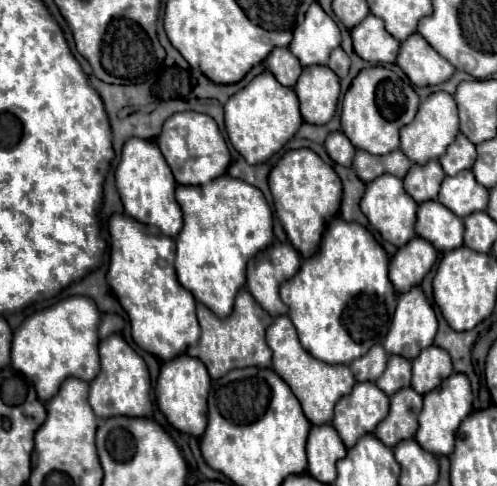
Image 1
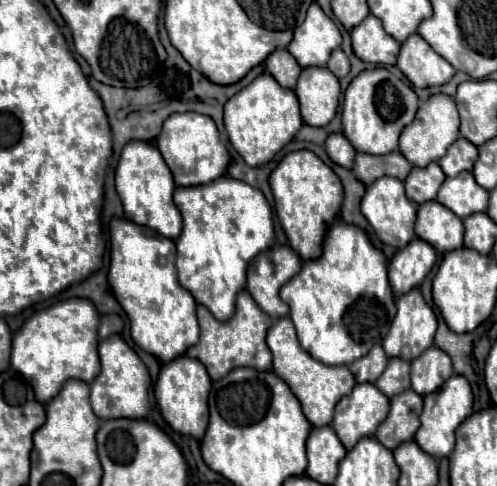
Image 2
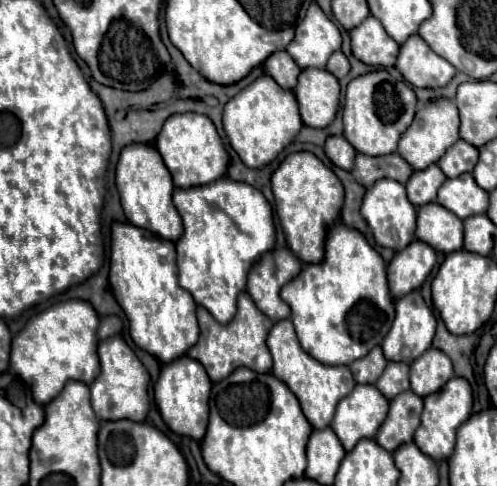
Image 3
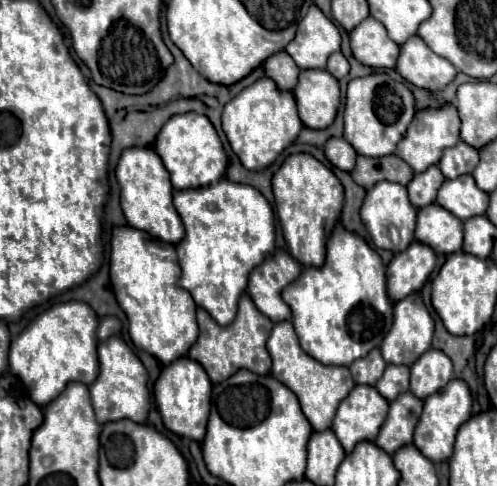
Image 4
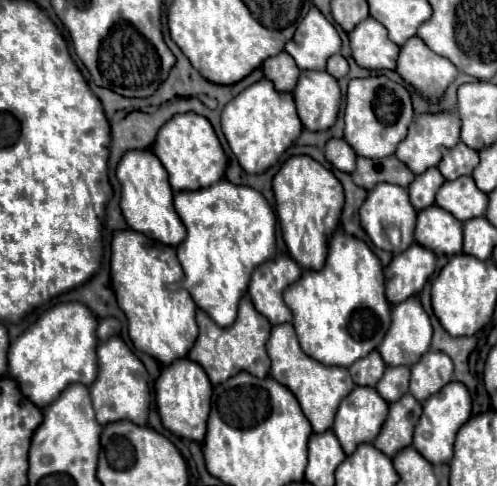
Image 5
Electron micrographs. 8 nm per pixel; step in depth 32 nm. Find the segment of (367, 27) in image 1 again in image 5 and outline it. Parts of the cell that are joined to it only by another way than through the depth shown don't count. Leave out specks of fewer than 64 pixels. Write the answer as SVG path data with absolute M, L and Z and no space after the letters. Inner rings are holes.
M366 18L350 32L350 48L354 60L370 70L394 70L398 46L388 40L388 32L378 20Z

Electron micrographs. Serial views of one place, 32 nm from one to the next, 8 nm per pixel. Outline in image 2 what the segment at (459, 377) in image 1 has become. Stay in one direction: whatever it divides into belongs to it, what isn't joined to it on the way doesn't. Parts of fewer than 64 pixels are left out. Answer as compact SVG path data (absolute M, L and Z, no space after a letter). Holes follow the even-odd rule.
M452 374L436 392L430 392L428 396L424 396L424 410L420 414L420 428L414 436L416 444L420 444L420 448L434 458L450 456L450 452L454 450L456 428L464 422L464 418L468 418L472 414L472 400L474 400L474 396L472 396L468 380L460 374Z

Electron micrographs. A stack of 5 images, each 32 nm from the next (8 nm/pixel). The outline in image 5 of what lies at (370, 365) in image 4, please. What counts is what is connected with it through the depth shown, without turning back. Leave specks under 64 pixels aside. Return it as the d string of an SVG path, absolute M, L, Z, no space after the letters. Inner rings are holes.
M372 350L368 356L356 360L356 364L352 364L348 370L352 374L352 380L358 386L376 386L376 382L380 380L380 376L386 370L386 364L384 364L380 352Z

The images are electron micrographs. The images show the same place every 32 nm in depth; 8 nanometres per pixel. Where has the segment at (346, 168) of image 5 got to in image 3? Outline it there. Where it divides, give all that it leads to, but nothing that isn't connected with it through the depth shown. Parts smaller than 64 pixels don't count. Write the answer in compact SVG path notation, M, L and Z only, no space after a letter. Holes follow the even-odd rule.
M330 136L326 140L324 150L326 150L326 156L332 160L332 164L336 164L344 170L352 170L356 150L348 144L348 140L344 140L342 136Z

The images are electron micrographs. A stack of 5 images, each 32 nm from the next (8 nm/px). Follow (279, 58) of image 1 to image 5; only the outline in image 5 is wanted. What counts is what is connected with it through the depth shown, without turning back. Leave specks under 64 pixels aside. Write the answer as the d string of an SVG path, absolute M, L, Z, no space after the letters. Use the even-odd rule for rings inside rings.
M280 52L272 58L268 58L262 64L262 70L264 70L264 76L268 80L272 80L276 90L280 90L280 92L292 92L296 86L298 74L300 74L300 68L296 66L296 62L292 60L292 56L288 52Z

